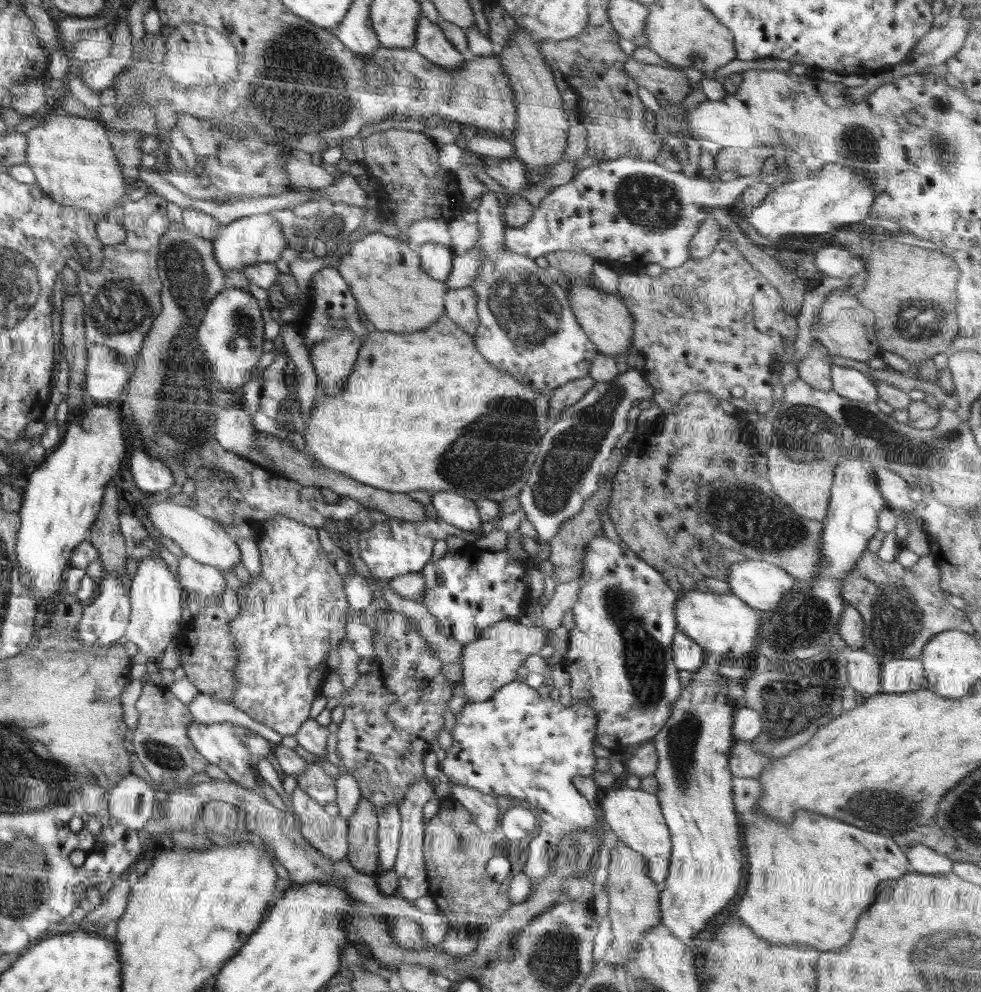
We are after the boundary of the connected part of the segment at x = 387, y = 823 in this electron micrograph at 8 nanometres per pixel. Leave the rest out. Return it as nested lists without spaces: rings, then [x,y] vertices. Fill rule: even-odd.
[[[388,806],[379,815],[378,823],[378,850],[379,862],[377,871],[379,874],[393,868],[399,849],[401,835],[401,816],[398,806]]]

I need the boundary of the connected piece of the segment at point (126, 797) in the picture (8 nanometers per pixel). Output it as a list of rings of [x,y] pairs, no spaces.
[[[136,775],[118,781],[109,792],[110,820],[130,830],[142,830],[154,814],[156,789]]]

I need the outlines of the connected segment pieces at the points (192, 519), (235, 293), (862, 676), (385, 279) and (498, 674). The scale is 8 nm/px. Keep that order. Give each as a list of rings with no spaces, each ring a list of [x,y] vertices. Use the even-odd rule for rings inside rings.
[[[142,500],[136,504],[136,512],[139,516],[148,513],[152,525],[164,537],[176,542],[181,551],[195,562],[214,566],[222,572],[233,571],[233,568],[241,563],[240,548],[237,546],[235,538],[226,534],[220,524],[210,518],[201,516],[190,506],[174,504],[170,500],[146,505]]]
[[[226,286],[206,307],[200,329],[196,329],[198,346],[214,374],[214,382],[226,388],[226,392],[240,390],[253,379],[252,370],[262,357],[264,344],[264,321],[258,300],[244,290]]]
[[[862,649],[845,652],[848,681],[857,693],[868,697],[880,692],[882,684],[881,665],[878,660]]]
[[[378,231],[368,233],[366,236],[358,239],[358,241],[352,244],[351,250],[343,256],[336,269],[338,269],[340,276],[342,276],[344,282],[346,282],[346,284],[349,286],[350,293],[357,301],[358,306],[360,306],[364,314],[366,314],[368,320],[370,320],[370,322],[372,322],[372,324],[378,328],[378,331],[390,330],[395,333],[410,333],[422,330],[427,326],[434,324],[434,322],[436,322],[436,320],[438,320],[442,314],[445,314],[444,298],[445,295],[449,292],[448,286],[446,283],[432,278],[430,275],[428,275],[428,273],[426,273],[424,269],[422,269],[420,255],[417,253],[416,248],[413,247],[410,243],[406,243],[406,241],[399,241],[398,238],[382,234]]]
[[[503,619],[482,632],[475,641],[463,646],[463,680],[459,691],[463,691],[467,702],[487,702],[506,684],[517,680],[517,670],[526,657],[537,654],[550,640],[548,629],[538,624],[526,627],[514,619]]]

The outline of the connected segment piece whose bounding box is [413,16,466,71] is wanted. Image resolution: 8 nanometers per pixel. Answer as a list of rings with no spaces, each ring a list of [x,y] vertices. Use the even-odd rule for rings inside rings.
[[[420,16],[416,39],[413,49],[426,60],[433,62],[435,66],[446,71],[458,71],[465,64],[465,57],[444,37],[438,23],[433,24],[427,18]]]

